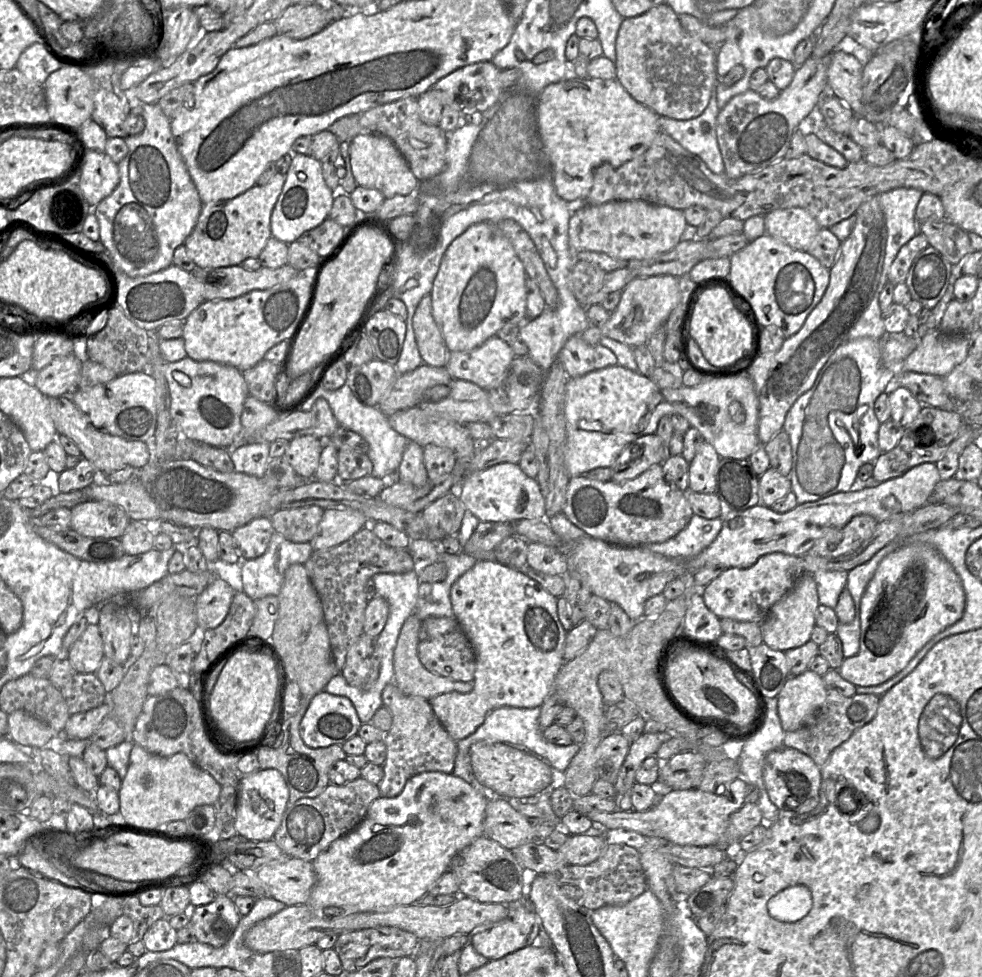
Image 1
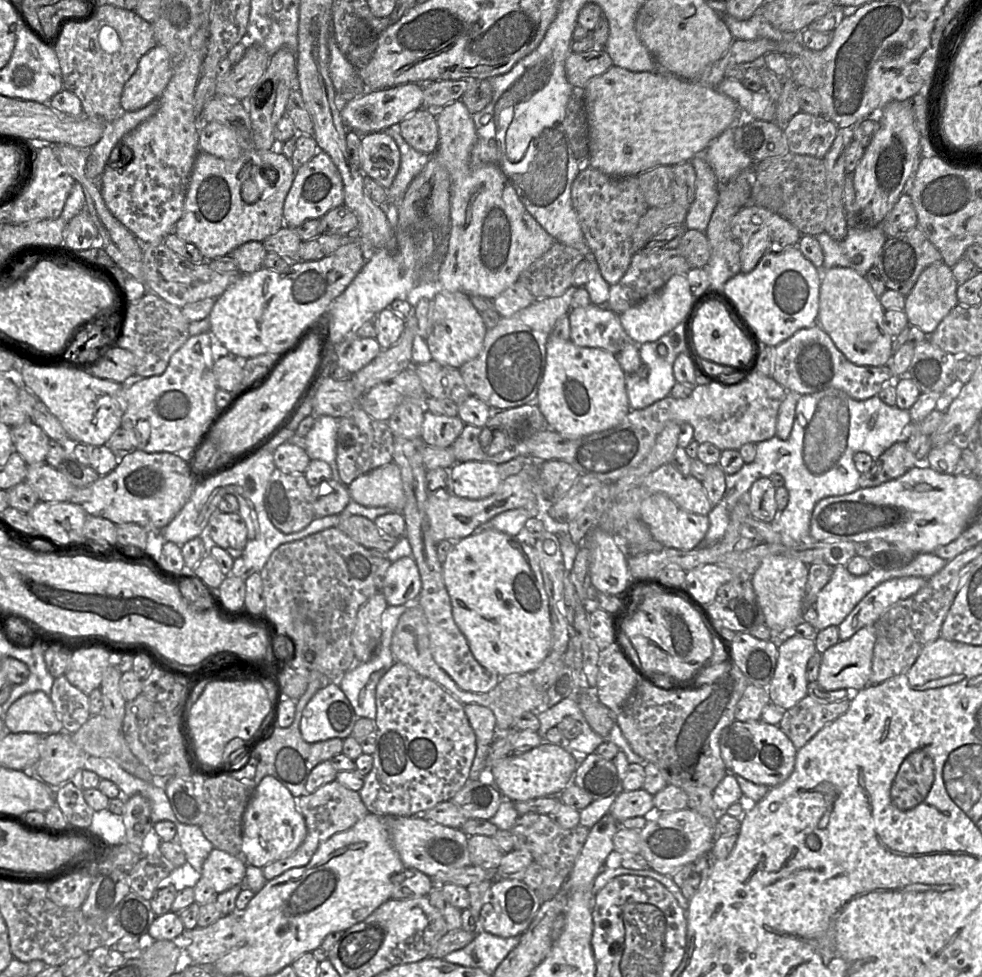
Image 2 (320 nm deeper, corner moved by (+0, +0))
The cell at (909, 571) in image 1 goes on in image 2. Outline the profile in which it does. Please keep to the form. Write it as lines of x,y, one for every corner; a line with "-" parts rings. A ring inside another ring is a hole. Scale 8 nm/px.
869,625
861,628
847,640
840,640
822,653
818,679
816,680
825,690
848,689
857,692
870,684
872,659
876,641
876,627

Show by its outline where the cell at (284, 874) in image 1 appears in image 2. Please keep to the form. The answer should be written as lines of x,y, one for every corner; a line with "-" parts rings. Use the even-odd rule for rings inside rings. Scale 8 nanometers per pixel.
214,848
204,861
201,875
211,882
220,894
233,886
243,884
247,864
229,853

